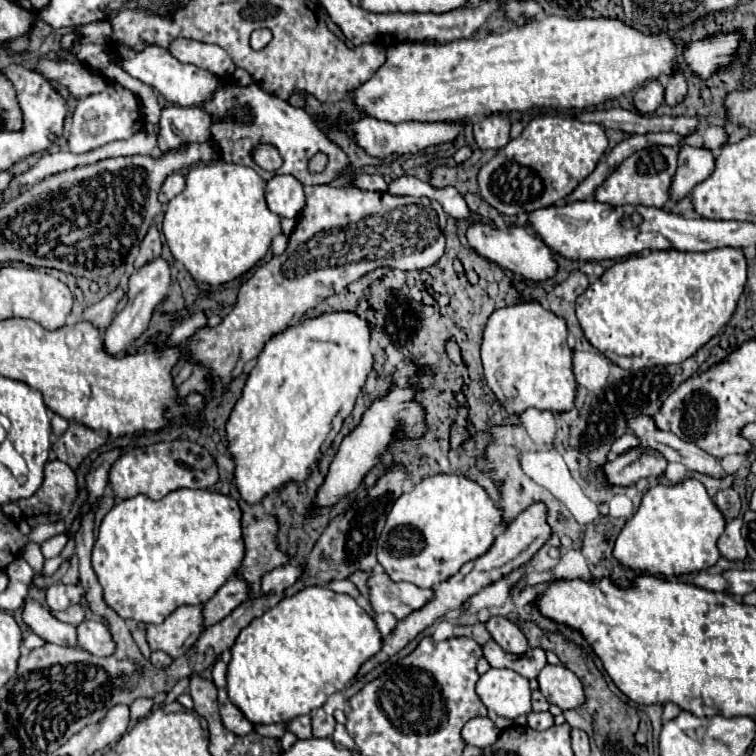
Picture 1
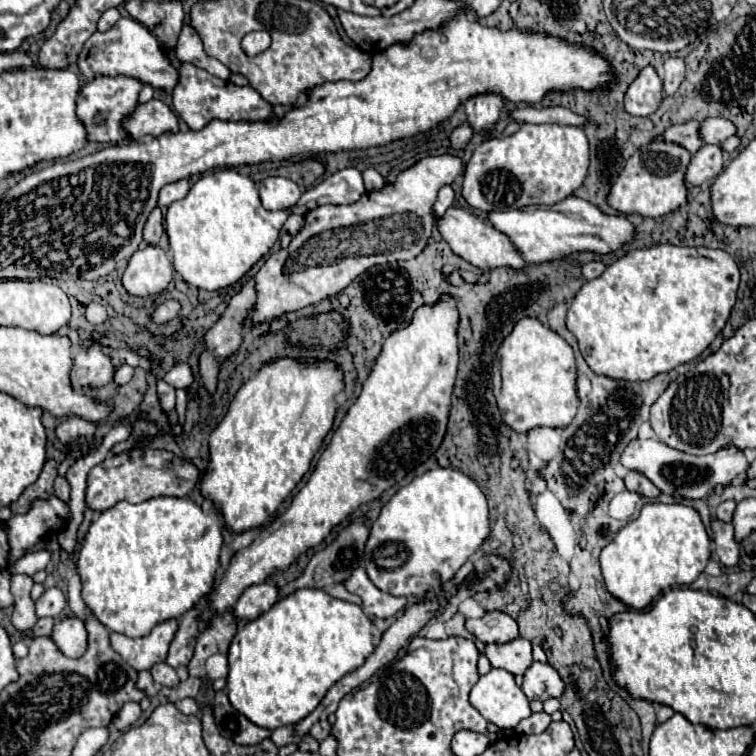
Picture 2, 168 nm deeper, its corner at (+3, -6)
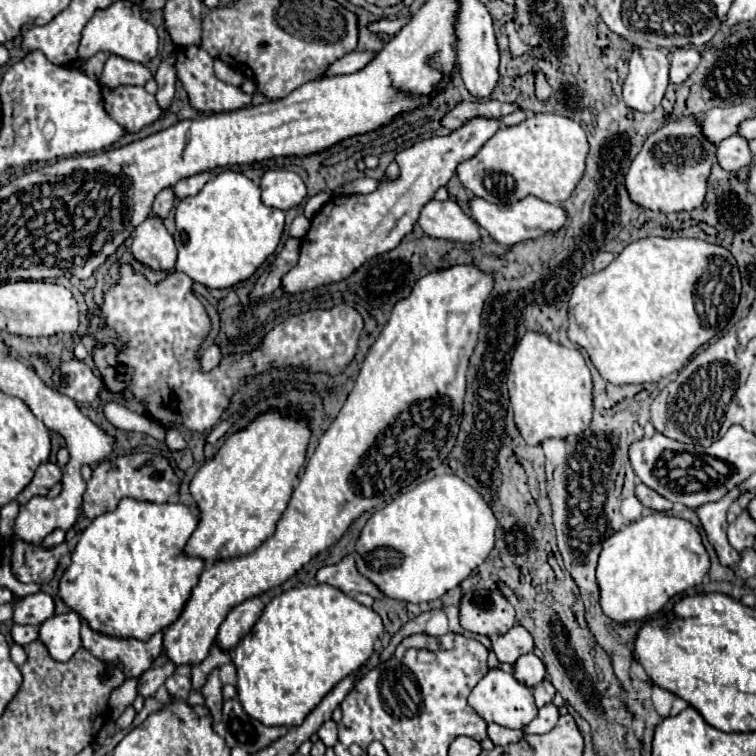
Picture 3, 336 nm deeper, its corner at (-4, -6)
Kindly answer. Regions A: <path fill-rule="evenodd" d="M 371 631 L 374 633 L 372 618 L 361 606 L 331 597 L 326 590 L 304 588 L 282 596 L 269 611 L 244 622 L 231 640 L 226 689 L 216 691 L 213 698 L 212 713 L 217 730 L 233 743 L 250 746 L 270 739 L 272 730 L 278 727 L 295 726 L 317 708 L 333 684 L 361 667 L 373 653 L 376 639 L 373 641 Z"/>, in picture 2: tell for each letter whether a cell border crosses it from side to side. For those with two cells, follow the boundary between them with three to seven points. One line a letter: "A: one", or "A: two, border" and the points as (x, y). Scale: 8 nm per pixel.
A: two, border (225, 690), (229, 702), (237, 710), (252, 722), (271, 730)

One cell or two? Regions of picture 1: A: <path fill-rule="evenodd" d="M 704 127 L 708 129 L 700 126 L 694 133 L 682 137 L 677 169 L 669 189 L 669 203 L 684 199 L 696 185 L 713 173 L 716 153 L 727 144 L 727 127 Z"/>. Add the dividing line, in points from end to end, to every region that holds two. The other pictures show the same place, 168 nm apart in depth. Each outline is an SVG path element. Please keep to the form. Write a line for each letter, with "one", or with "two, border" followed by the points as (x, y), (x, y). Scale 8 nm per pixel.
A: two, border (681, 147), (687, 144), (708, 148), (715, 153)

